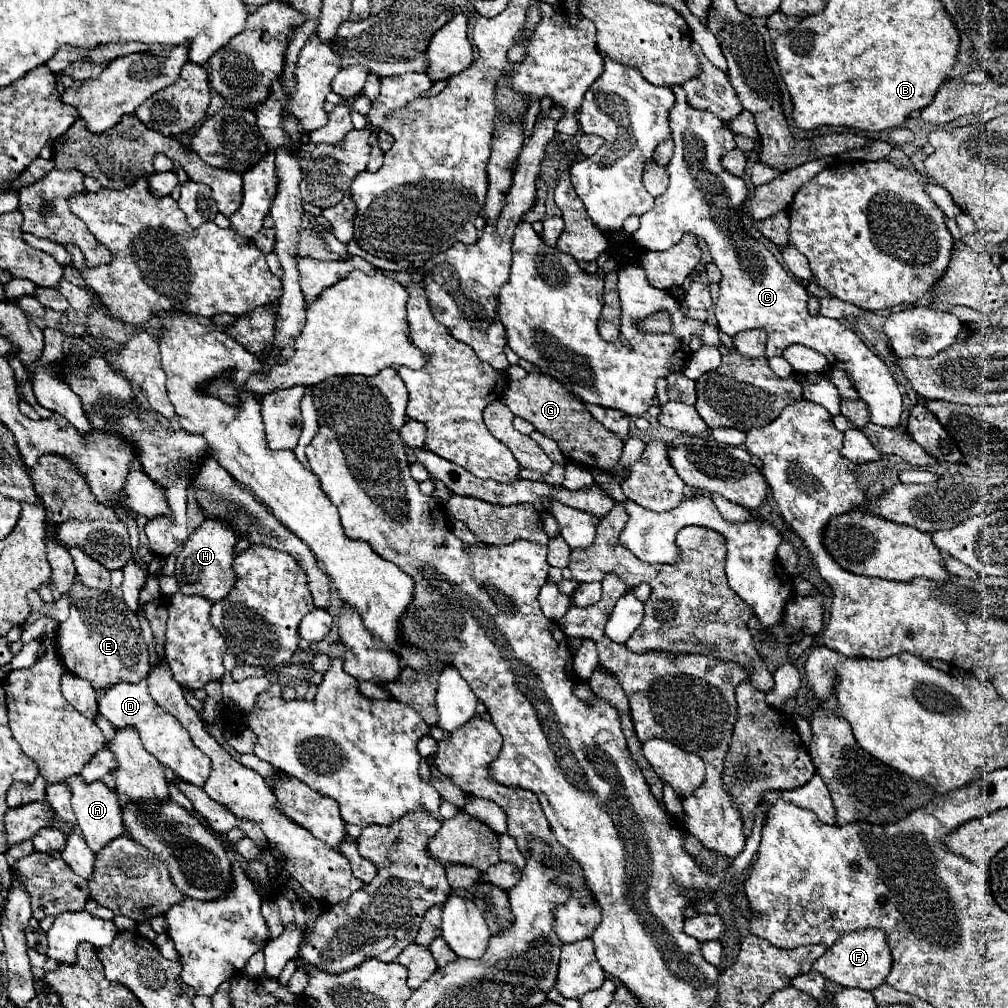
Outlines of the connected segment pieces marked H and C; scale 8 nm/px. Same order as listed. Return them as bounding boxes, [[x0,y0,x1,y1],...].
[[175,519,239,601],[633,85,901,427]]

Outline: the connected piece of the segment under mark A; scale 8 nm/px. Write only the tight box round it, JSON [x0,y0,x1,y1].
[67,777,125,853]

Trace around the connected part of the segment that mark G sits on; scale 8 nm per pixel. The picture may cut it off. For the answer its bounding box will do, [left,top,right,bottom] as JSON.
[503,373,623,469]

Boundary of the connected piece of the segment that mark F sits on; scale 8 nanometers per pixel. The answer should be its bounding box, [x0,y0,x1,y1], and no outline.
[813,929,893,991]

